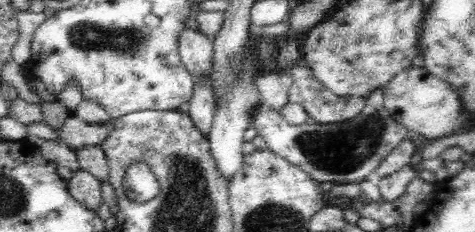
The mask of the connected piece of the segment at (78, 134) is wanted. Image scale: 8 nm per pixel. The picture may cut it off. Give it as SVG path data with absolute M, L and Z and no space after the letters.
M70 114L65 123L56 129L62 141L76 148L80 145L102 145L108 133L112 131L114 119L110 118L105 124L88 123Z

